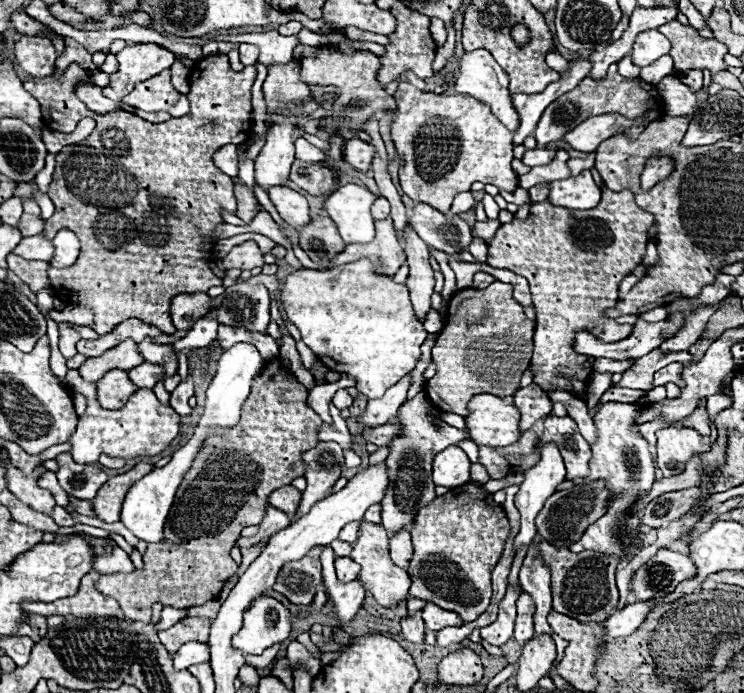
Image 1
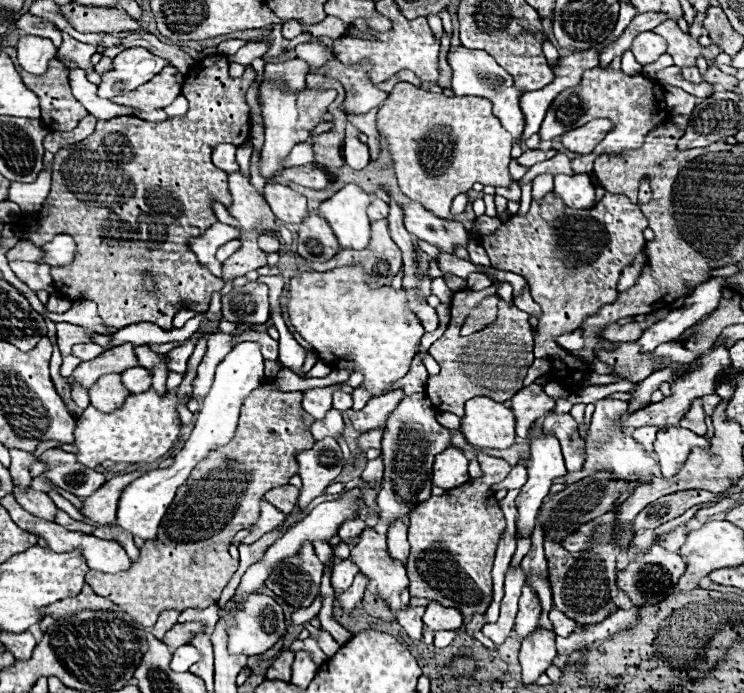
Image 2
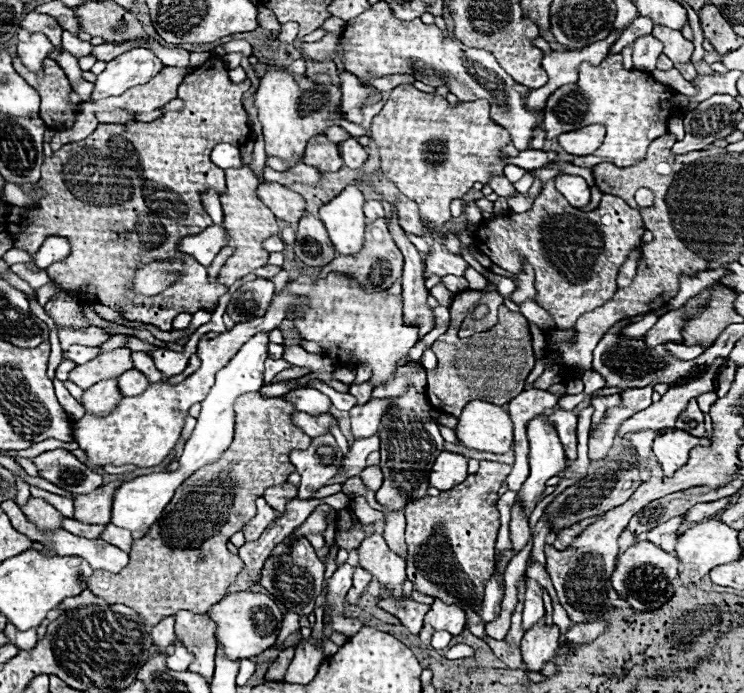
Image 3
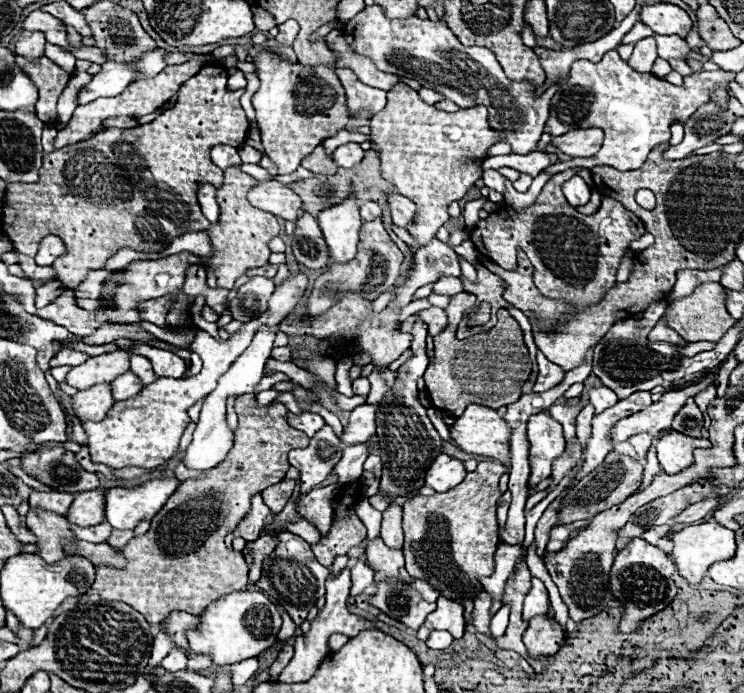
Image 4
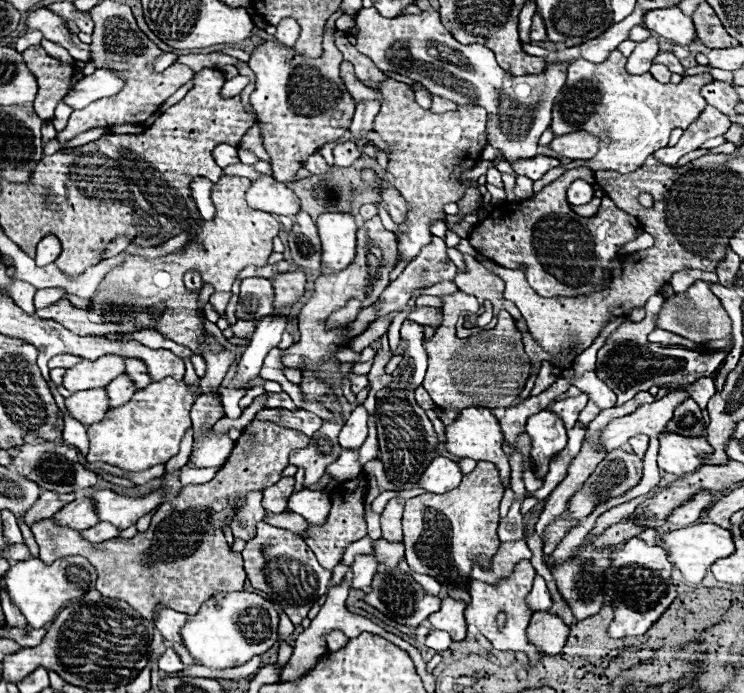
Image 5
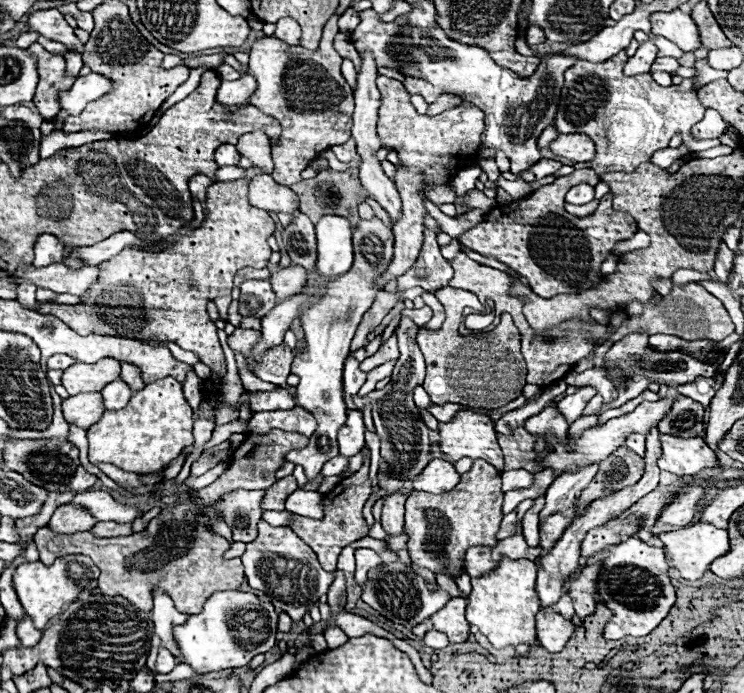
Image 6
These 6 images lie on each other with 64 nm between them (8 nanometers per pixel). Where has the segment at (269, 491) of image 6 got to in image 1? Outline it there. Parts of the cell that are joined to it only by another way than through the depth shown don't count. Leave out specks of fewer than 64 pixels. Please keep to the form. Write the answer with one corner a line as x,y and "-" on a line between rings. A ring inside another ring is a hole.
286,486
286,488
278,488
276,492
270,494
270,506
286,512
286,514
294,514
298,504
300,504
302,492
296,490
294,486

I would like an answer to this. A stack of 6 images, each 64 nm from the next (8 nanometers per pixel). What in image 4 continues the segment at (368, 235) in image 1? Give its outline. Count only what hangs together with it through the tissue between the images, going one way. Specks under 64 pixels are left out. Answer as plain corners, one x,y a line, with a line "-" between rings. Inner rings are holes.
354,194
342,200
342,204
322,210
318,214
318,224
330,248
330,262
348,262
356,256
362,218

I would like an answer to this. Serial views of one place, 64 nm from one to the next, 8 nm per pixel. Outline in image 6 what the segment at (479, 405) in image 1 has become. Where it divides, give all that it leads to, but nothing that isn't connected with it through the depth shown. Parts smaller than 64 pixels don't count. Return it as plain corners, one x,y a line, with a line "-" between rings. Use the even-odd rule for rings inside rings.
460,410
450,422
442,422
440,424
440,448
442,452
448,456
450,462
458,462
460,458
468,456
472,460
486,460
492,466
496,466
498,472
504,472
504,458
502,458
502,450
498,446
498,438
496,438
496,428
494,422
488,414
480,414
474,410

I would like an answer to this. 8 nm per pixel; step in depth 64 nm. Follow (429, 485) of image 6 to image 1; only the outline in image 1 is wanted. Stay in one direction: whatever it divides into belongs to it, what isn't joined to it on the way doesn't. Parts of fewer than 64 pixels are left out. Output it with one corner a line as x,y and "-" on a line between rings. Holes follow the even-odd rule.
458,446
444,448
434,456
432,476
436,486
456,488
470,482
470,460
466,452

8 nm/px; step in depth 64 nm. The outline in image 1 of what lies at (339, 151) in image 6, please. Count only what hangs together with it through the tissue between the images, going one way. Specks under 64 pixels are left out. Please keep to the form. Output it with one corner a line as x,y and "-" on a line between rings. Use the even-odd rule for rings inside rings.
352,138
344,144
344,160
356,168
356,170
370,170
372,158
376,154
376,148
370,142
364,142
360,138

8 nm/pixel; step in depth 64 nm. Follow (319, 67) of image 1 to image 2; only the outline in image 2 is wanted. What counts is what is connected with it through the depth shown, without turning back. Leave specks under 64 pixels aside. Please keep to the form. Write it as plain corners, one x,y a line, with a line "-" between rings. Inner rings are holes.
332,58
320,66
326,78
338,80
344,86
346,90
346,98
342,102
344,114
366,114
372,108
380,108
388,98
388,94
378,90
368,78
370,68
372,68
370,62
360,62
358,66
348,68
342,62
338,62
338,58

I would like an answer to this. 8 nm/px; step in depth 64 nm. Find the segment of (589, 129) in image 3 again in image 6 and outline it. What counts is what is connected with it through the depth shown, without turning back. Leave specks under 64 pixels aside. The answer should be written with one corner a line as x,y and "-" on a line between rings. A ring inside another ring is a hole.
560,134
550,144
550,150
572,162
588,162
594,158
596,152
594,142
586,134

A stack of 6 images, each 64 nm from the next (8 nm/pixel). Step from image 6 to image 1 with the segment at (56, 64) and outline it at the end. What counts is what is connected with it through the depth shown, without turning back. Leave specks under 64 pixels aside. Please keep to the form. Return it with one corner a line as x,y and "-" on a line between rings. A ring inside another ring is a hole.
226,54
208,56
200,60
190,74
190,114
180,118
170,118
160,124
142,120
136,114
114,110
108,114
96,114
86,108
76,96
76,86
80,80
90,80
90,72
80,64
72,62
68,70
60,76
32,78
24,82
24,88
40,102
45,127
62,133
73,132
80,118
96,118
94,132
72,146
66,146
56,156
56,170
48,186
48,196
52,198
56,212
46,220
44,232
52,240
62,228
72,230
80,242
80,258
67,268
48,269
48,278
54,294
66,304
82,304
94,312
92,330
98,334
110,332
114,326
128,318
138,318
146,324
156,326
164,334
174,334
168,306
178,294
208,292
210,286
222,284
210,266
208,254
212,250
212,236
218,224
222,224
222,210
236,214
234,182
218,166
214,166
212,156
224,144
242,144
252,134
252,84
256,80
256,66
246,66
240,72
230,70
-
210,78
210,80
208,80
-
210,122
216,122
216,128
-
140,142
144,146
140,146
-
148,212
148,214
146,214
-
122,214
134,222
122,222
-
108,222
108,224
106,224
-
192,226
192,228
188,228
-
150,228
150,230
142,230
-
158,228
158,230
156,230

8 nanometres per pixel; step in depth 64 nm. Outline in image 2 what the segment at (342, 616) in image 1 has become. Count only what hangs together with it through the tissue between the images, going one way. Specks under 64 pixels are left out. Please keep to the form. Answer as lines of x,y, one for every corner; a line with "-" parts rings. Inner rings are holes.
317,540
312,543
316,552
316,555
325,567
329,566
329,563
332,561
332,549
327,542
322,542
-
358,574
352,583
352,586
340,594
336,594
336,600
340,602
344,612
352,612
356,608
356,604
364,598
364,590
366,590
368,582
362,582
362,574

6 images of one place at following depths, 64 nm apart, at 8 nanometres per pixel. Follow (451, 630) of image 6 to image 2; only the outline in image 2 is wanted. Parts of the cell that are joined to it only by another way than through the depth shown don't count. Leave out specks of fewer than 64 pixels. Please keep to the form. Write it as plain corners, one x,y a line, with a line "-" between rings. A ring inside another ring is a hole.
430,602
422,620
430,630
458,630
464,618
454,608
442,608
438,602

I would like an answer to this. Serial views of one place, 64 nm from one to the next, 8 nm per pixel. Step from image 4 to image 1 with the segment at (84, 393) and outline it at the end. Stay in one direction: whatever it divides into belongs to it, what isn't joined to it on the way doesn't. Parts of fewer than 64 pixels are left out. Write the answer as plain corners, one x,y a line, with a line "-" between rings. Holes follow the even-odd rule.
110,370
96,382
98,386
98,400
108,410
118,410
126,404
126,400
138,392
138,386
132,384
128,378
128,370

